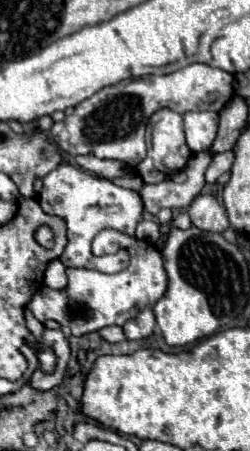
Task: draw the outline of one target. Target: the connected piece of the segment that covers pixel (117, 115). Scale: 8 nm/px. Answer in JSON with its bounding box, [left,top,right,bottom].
[50,64,234,168]

